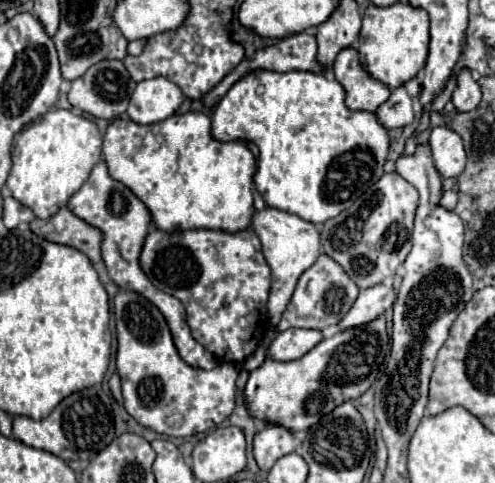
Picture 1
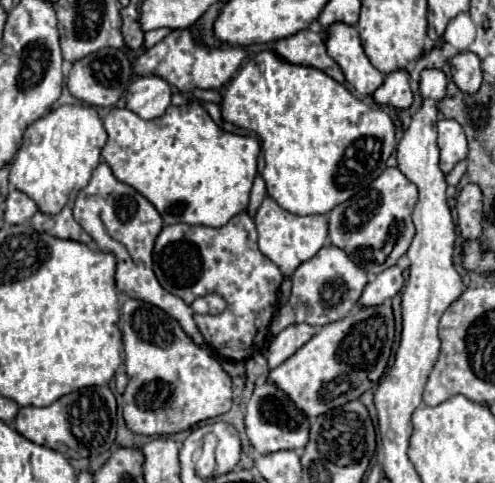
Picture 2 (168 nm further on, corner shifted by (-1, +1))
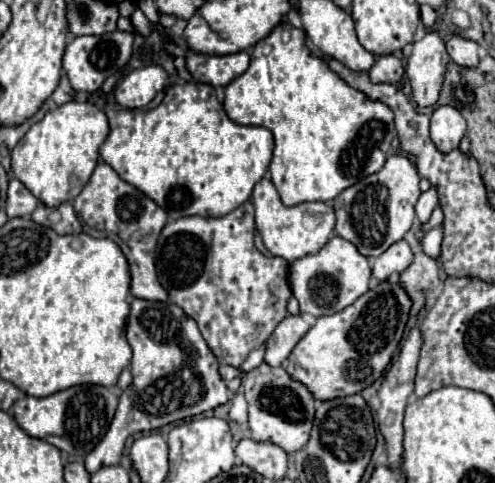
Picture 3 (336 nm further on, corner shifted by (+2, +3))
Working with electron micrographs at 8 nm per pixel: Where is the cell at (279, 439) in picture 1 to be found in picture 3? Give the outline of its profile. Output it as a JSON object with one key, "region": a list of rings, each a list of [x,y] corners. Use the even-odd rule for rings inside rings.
{"region":[[[261,364],[243,376],[245,400],[249,406],[249,428],[255,442],[271,442],[285,452],[297,452],[309,440],[313,418],[315,418],[315,398],[309,388],[285,372],[283,366],[273,368]]]}

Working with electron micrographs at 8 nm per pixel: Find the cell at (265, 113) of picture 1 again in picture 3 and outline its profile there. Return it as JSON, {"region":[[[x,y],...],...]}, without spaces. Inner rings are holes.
{"region":[[[287,16],[267,38],[253,46],[249,68],[225,86],[223,106],[233,122],[249,122],[255,126],[265,126],[273,132],[275,150],[269,172],[285,206],[315,200],[329,202],[345,188],[357,184],[369,174],[375,174],[385,164],[387,152],[397,134],[391,108],[351,88],[343,78],[329,70],[329,64],[311,52],[305,32],[291,26]]]}

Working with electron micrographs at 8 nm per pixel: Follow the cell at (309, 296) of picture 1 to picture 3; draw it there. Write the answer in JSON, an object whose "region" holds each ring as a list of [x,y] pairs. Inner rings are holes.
{"region":[[[333,236],[317,254],[303,256],[295,260],[289,268],[289,284],[293,296],[299,300],[301,312],[313,316],[327,316],[341,312],[349,304],[353,304],[361,294],[367,292],[371,280],[369,258],[365,258],[357,246],[341,236]]]}

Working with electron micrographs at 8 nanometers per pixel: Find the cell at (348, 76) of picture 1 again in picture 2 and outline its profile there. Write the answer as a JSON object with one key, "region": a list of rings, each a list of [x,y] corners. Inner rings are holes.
{"region":[[[332,24],[328,30],[326,48],[342,68],[346,82],[356,94],[372,96],[372,92],[384,84],[384,76],[370,64],[362,50],[356,26]]]}

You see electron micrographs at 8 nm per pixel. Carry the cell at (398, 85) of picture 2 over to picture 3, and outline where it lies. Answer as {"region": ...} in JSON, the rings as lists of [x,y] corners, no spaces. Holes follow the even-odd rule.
{"region":[[[387,54],[387,56],[377,56],[375,64],[369,70],[369,78],[373,82],[399,82],[403,78],[403,62],[395,56],[395,54]]]}

